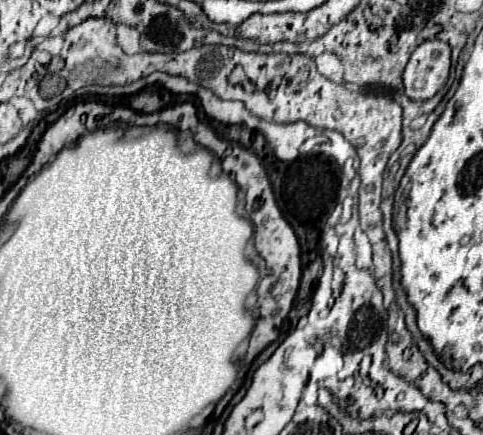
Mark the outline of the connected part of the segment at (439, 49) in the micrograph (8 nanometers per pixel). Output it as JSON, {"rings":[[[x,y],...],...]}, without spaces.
{"rings":[[[441,40],[423,42],[403,72],[405,94],[411,100],[429,100],[447,82],[451,72],[451,46]]]}

